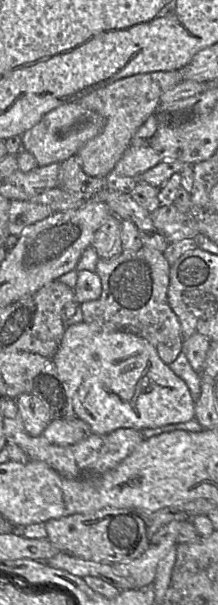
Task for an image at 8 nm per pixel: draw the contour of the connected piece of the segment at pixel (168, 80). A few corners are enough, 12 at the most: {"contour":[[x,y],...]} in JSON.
{"contour":[[180,71],[120,79],[78,102],[104,119],[76,154],[112,177],[135,132]]}

